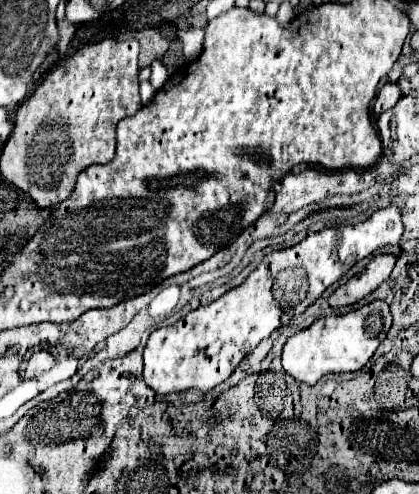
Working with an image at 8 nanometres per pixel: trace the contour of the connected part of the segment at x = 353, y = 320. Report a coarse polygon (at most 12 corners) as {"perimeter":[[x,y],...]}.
{"perimeter":[[376,299],[316,319],[282,349],[300,383],[360,371],[392,325]]}

